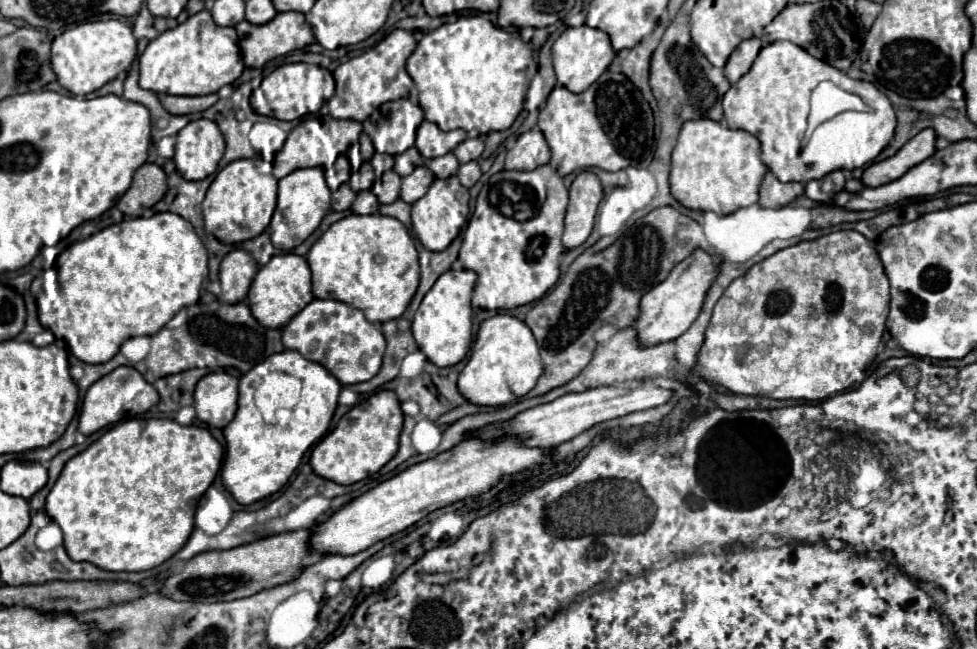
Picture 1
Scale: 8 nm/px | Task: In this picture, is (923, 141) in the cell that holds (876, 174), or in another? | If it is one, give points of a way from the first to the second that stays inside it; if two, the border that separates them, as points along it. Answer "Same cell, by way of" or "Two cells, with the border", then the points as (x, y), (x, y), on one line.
Same cell, by way of (904, 161)

